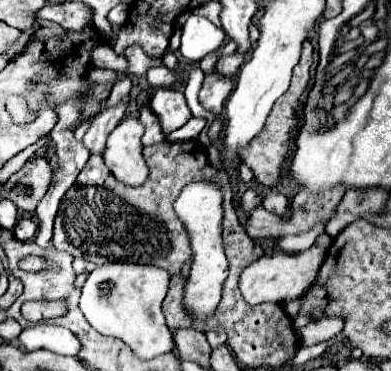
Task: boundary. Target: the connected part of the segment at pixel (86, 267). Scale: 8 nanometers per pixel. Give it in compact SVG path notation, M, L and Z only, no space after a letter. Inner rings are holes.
M76 257L72 262L73 270L76 275L84 272L92 272L96 268L96 264L91 261L87 261L84 257Z

